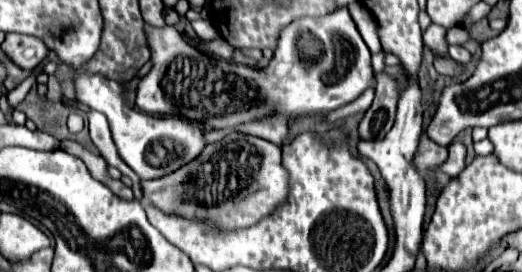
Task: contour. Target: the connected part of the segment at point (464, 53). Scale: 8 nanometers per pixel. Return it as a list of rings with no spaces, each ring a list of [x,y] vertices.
[[[450,45],[448,54],[453,60],[462,64],[468,63],[472,58],[471,53],[460,45]]]

